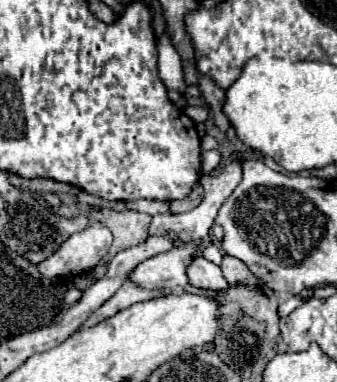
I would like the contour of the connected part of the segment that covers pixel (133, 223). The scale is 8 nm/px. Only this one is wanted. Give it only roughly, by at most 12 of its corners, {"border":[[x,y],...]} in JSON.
{"border":[[104,208],[114,234],[108,256],[148,238],[150,214]]}

